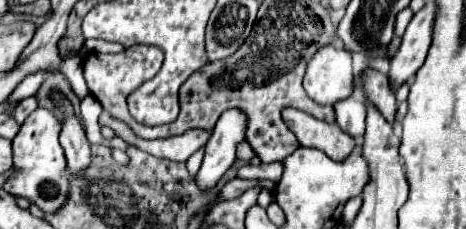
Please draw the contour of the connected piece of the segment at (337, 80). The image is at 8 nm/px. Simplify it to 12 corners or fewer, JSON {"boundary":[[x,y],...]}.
{"boundary":[[328,45],[308,63],[304,91],[336,105],[354,93],[352,55]]}

